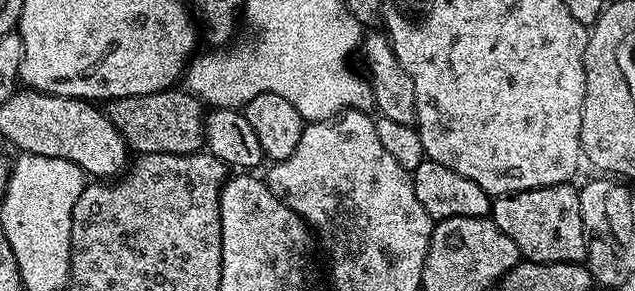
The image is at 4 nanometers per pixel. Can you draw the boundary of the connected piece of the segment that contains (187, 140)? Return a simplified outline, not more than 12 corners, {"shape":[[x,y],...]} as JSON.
{"shape":[[187,91],[111,99],[138,155],[203,150],[207,112]]}

